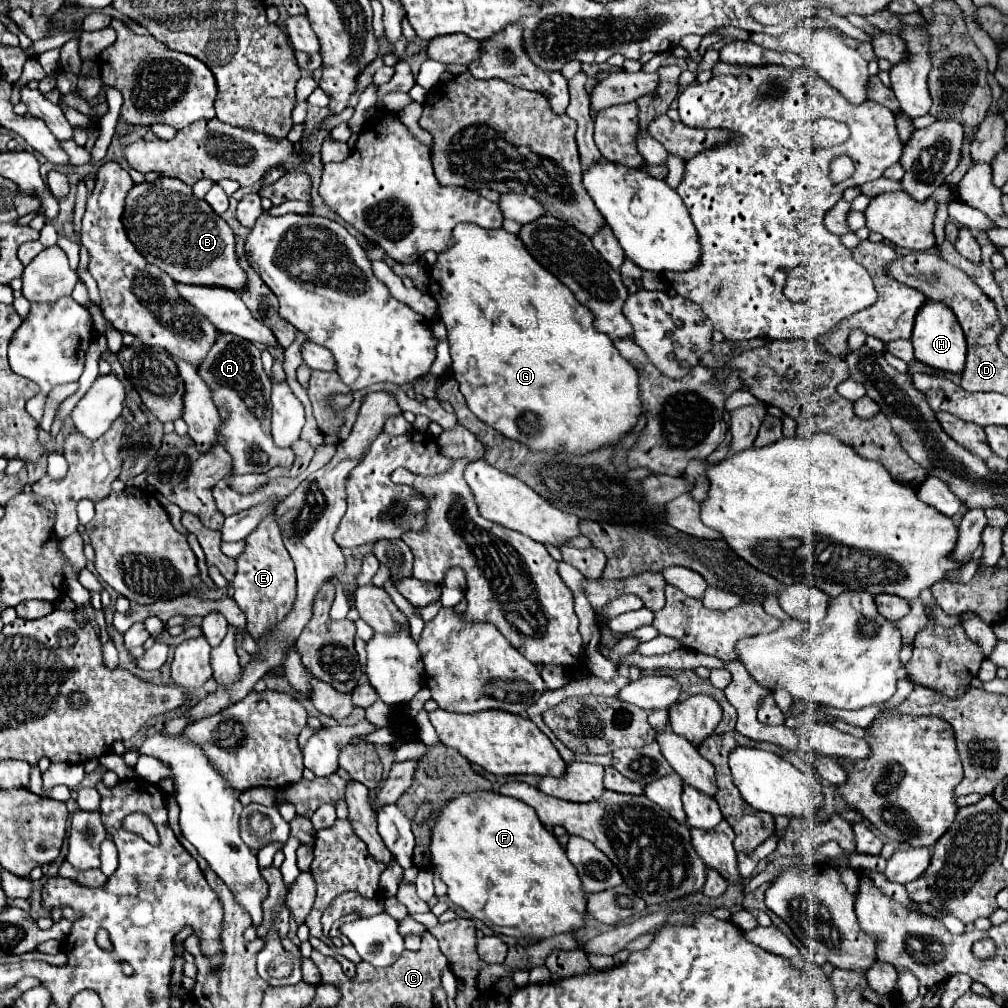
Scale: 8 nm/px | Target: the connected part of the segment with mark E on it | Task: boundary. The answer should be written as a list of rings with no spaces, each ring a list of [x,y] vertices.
[[[268,515],[260,525],[246,537],[246,549],[236,559],[238,569],[232,579],[234,601],[244,611],[248,619],[248,633],[254,641],[262,641],[264,631],[282,621],[296,597],[296,575],[294,563],[282,543],[280,527],[274,521],[274,515]]]

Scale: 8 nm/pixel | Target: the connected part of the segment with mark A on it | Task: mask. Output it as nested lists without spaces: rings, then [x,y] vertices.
[[[218,333],[214,345],[210,347],[204,361],[198,365],[198,375],[204,379],[212,393],[212,401],[218,409],[226,409],[228,417],[222,419],[218,427],[218,437],[222,437],[224,449],[232,457],[234,473],[266,473],[268,469],[282,465],[292,467],[294,465],[294,451],[291,448],[279,448],[274,445],[270,435],[270,391],[272,381],[266,375],[262,361],[260,361],[260,349],[252,341],[232,335],[232,333]]]

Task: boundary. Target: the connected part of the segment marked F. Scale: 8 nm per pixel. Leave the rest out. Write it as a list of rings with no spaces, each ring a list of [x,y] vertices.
[[[496,791],[460,793],[460,797],[446,801],[434,817],[430,831],[430,853],[430,867],[446,883],[448,899],[472,917],[484,921],[494,933],[546,939],[558,933],[576,931],[584,923],[586,895],[582,891],[576,867],[568,861],[556,837],[550,835],[550,831],[540,823],[534,809],[524,801],[500,795]]]

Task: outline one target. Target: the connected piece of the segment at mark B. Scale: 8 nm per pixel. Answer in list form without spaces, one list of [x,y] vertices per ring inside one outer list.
[[[162,177],[154,183],[142,181],[128,191],[122,223],[136,251],[166,271],[178,283],[218,285],[240,291],[246,287],[246,273],[234,253],[234,235],[228,223],[198,199],[190,185],[180,179]]]

